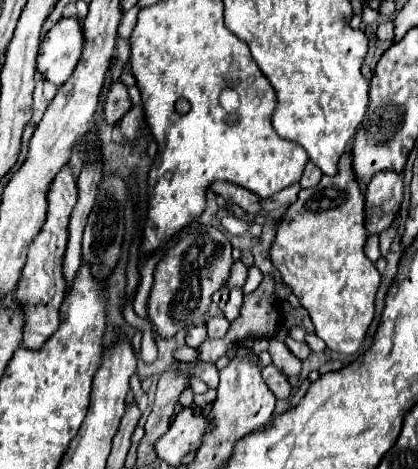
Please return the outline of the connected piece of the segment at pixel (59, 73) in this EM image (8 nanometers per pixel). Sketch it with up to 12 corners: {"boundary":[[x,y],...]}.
{"boundary":[[62,18],[40,44],[36,66],[62,86],[84,44],[82,24]]}

